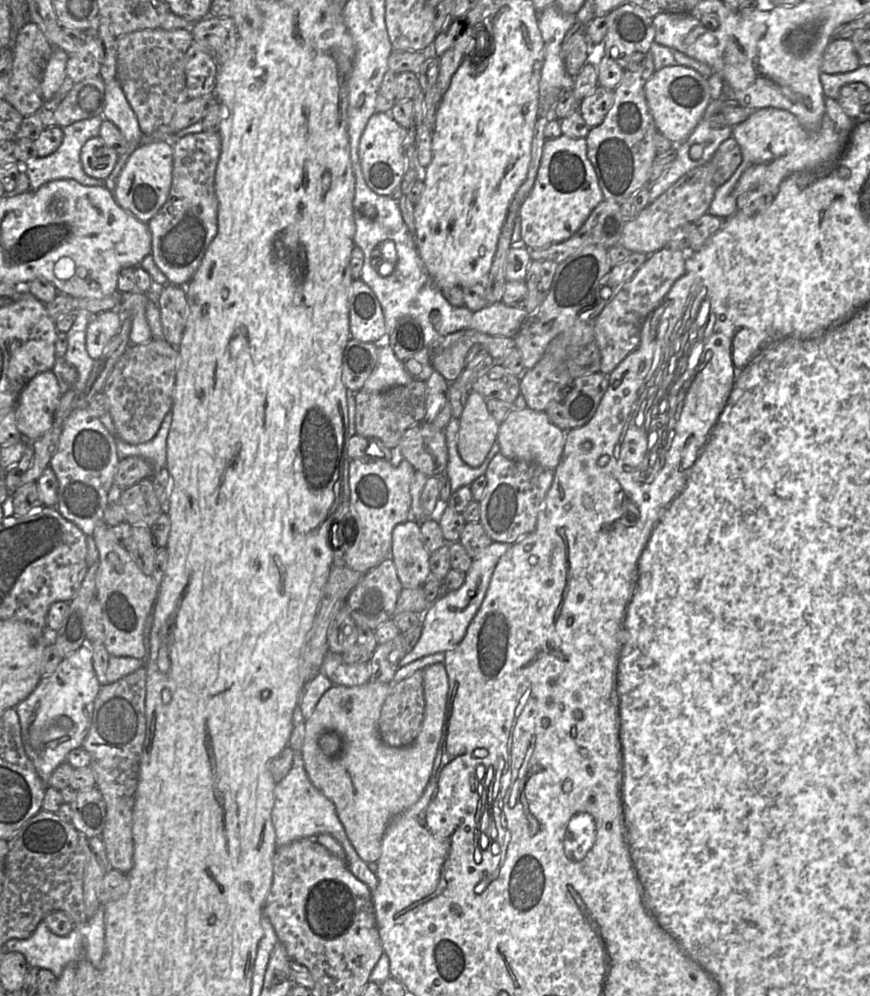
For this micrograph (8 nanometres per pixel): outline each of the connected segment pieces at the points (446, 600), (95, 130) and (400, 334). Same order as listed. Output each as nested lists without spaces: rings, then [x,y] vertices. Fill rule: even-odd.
[[[492,542],[473,559],[470,569],[466,572],[463,585],[458,590],[442,594],[426,609],[422,615],[423,629],[421,636],[412,650],[399,662],[399,667],[404,667],[413,661],[435,653],[445,653],[461,642],[485,598],[498,561],[510,546],[511,544],[507,543]]]
[[[95,116],[61,127],[63,129],[63,140],[55,152],[46,157],[29,159],[26,163],[21,164],[21,168],[27,173],[29,178],[29,191],[36,192],[42,185],[62,179],[72,179],[85,186],[105,186],[105,180],[92,178],[84,172],[80,160],[80,152],[83,145],[89,139],[99,136],[103,120],[103,116]]]
[[[402,317],[395,330],[386,337],[385,342],[393,349],[395,356],[404,362],[424,347],[421,326],[412,317]]]

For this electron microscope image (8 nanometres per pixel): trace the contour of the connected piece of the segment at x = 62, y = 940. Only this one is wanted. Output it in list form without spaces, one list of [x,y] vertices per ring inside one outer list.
[[[99,907],[84,924],[74,925],[73,930],[65,936],[58,936],[51,932],[42,920],[29,938],[10,939],[5,943],[4,949],[23,954],[30,967],[48,969],[57,978],[67,965],[76,965],[81,959],[87,959],[95,967],[99,967],[105,949],[104,909]]]

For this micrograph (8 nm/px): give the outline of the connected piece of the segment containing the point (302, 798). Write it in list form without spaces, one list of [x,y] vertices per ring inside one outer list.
[[[294,752],[294,762],[289,773],[276,784],[275,801],[272,810],[272,822],[276,834],[277,849],[299,839],[315,839],[320,834],[329,834],[337,840],[345,852],[345,862],[349,871],[370,891],[375,890],[378,879],[356,853],[351,845],[344,827],[337,815],[334,804],[310,781],[299,753]]]

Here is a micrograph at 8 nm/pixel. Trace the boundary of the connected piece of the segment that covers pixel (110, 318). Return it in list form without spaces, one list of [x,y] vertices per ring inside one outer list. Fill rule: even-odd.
[[[109,310],[93,315],[86,330],[86,349],[92,359],[98,359],[106,345],[118,332],[122,315],[117,310]]]

